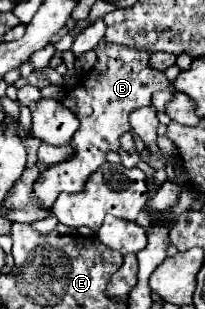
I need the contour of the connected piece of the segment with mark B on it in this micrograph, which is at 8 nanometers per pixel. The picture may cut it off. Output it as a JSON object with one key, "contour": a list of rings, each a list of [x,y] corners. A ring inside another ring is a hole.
{"contour":[[[103,40],[95,46],[95,52],[99,56],[97,64],[84,76],[86,79],[81,80],[79,86],[69,90],[63,98],[63,104],[73,110],[81,122],[79,130],[71,138],[75,154],[71,160],[47,168],[33,184],[33,196],[37,196],[41,208],[51,208],[61,192],[81,192],[85,180],[105,162],[105,154],[119,150],[121,134],[131,130],[129,114],[135,108],[149,106],[151,94],[167,88],[165,74],[147,66],[151,56],[149,52],[125,48],[121,44],[105,44]]]}

